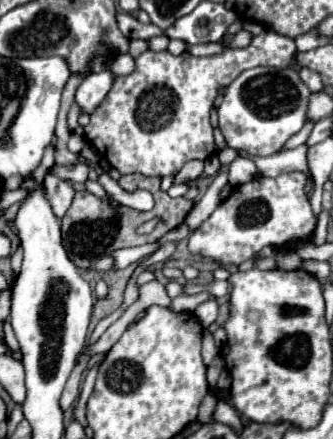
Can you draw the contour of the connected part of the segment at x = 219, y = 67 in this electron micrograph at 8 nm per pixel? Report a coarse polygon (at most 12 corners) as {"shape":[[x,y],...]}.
{"shape":[[293,39],[145,51],[85,139],[121,175],[175,175],[217,151],[219,87],[287,67]]}

